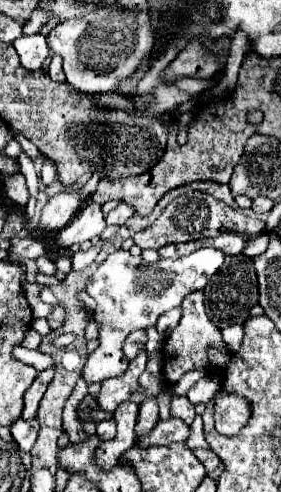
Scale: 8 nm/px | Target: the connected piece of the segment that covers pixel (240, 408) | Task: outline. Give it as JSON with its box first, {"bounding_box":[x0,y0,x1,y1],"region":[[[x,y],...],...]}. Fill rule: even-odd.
{"bounding_box":[213,385,251,437],"region":[[[221,385],[213,397],[213,403],[217,433],[233,437],[243,429],[243,425],[247,425],[251,405],[245,401],[245,397],[237,397],[237,393],[225,393],[225,387]]]}

